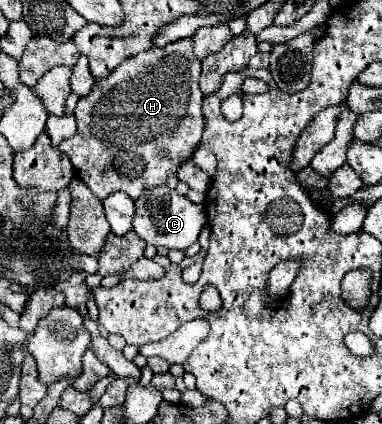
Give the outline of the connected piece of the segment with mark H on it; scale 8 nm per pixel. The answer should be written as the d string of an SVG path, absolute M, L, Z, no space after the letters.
M182 38L164 48L152 48L124 60L116 70L94 82L92 92L82 96L76 104L74 116L78 130L72 138L64 140L58 148L70 158L78 178L98 196L108 198L112 192L126 192L136 200L148 186L162 186L170 174L176 174L178 166L186 162L200 144L204 130L202 100L204 94L198 88L200 62L192 52L192 38Z

